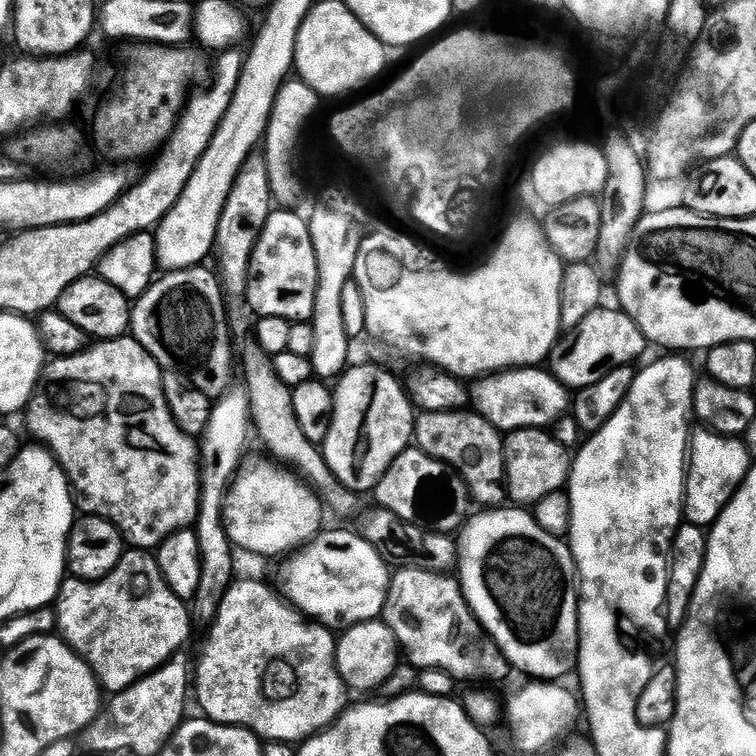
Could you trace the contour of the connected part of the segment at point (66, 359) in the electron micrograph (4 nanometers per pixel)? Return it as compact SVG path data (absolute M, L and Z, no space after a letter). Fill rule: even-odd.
M125 334L113 340L93 343L85 352L79 352L73 356L58 356L49 359L44 365L43 372L40 373L40 380L36 383L26 409L29 430L40 439L37 441L41 445L50 449L60 464L60 468L67 474L77 509L83 515L100 516L103 520L109 520L119 530L125 541L136 550L159 548L160 543L173 536L175 532L191 529L195 525L196 517L200 515L200 450L197 441L185 434L178 426L178 422L174 422L162 386L163 377L164 372L160 363L137 342L135 336Z

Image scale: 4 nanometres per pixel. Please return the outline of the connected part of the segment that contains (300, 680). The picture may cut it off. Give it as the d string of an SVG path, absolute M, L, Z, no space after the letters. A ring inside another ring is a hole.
M237 579L224 595L216 620L207 629L204 653L194 664L194 700L200 703L204 711L201 713L216 724L247 728L264 742L280 740L295 745L336 723L336 717L346 708L346 685L336 665L338 640L333 629L319 622L306 622L305 617L272 588L260 580Z

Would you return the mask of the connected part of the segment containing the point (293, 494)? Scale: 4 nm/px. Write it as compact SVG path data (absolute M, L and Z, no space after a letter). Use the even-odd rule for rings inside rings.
M248 458L241 463L224 500L224 528L239 551L241 548L256 556L283 557L320 535L326 509L320 497L295 471L263 459Z

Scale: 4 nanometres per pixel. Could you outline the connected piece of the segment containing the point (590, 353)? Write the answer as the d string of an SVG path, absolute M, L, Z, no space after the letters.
M601 306L586 314L580 325L571 329L570 334L561 335L552 347L550 371L564 383L565 388L579 390L594 386L594 382L598 382L598 378L606 378L610 370L635 365L635 360L643 354L646 341L642 330L632 321L631 316L613 308Z

